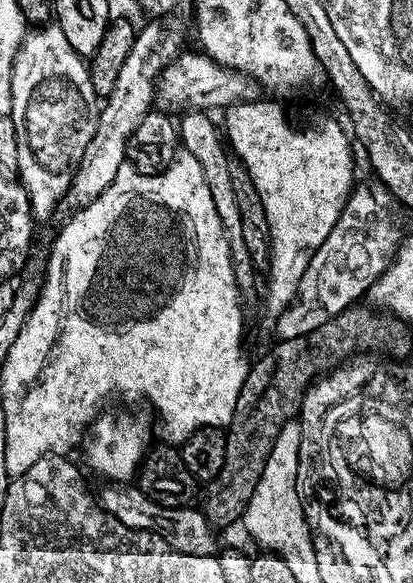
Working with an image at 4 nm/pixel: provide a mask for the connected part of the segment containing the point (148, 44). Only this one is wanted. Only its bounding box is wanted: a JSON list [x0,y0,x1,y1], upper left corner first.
[62,18,185,210]

